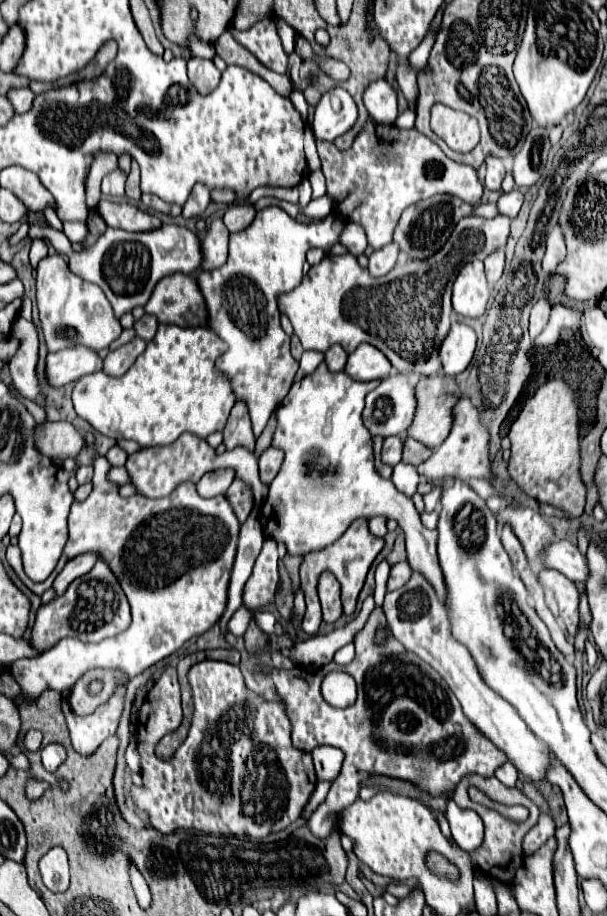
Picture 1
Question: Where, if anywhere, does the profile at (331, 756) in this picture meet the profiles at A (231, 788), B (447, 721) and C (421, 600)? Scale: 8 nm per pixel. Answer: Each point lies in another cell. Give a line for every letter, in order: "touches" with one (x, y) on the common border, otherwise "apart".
A: touches (313, 765)
B: touches (336, 747)
C: apart

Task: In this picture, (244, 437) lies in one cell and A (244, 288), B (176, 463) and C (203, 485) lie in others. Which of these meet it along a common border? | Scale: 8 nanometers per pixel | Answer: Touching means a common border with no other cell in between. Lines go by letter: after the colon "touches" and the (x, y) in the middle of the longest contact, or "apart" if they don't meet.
A: touches (249, 416)
B: touches (241, 445)
C: apart

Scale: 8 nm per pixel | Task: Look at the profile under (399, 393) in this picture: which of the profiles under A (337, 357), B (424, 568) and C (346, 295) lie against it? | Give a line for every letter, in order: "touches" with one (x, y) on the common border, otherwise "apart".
A: apart
B: touches (363, 409)
C: touches (401, 373)

